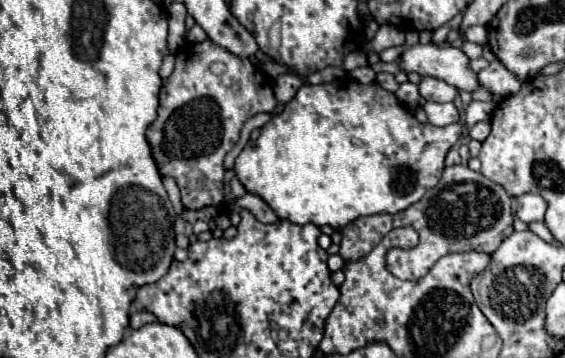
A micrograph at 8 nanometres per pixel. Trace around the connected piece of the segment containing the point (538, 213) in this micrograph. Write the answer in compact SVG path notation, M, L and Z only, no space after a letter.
M526 193L526 195L516 197L514 203L516 203L516 213L518 213L518 217L520 217L524 223L530 223L530 221L544 221L548 203L546 203L546 199L544 199L542 195Z

